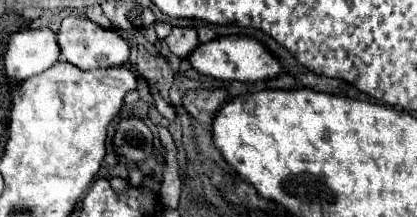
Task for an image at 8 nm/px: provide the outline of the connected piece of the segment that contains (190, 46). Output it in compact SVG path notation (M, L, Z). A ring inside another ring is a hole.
M174 27L164 41L170 47L170 51L174 55L178 55L180 59L188 57L198 47L196 29L180 29L180 27Z

